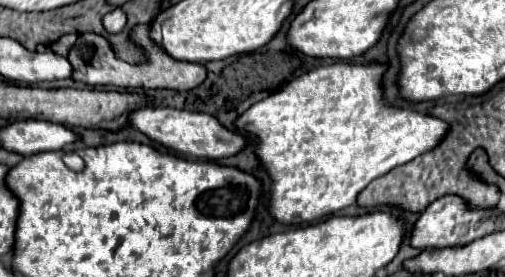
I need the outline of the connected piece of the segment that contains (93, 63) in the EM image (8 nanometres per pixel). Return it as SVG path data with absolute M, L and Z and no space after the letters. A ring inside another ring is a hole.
M144 24L144 26L136 26L136 30L134 30L136 42L140 46L144 46L146 56L148 56L148 64L142 64L142 66L130 66L130 64L118 60L114 56L114 52L110 50L108 42L84 42L84 38L80 36L68 54L68 60L74 66L74 74L72 74L74 80L80 80L80 82L86 82L92 86L112 84L118 88L174 88L174 90L190 90L194 86L202 84L206 78L206 68L196 62L178 62L178 60L170 58L164 50L160 50L160 46L156 42L148 40L148 28L150 28L150 24Z

